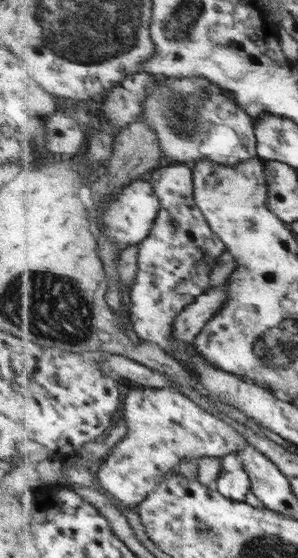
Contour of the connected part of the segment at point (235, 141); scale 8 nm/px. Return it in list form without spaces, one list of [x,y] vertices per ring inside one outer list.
[[[165,77],[158,82],[156,88],[148,90],[144,108],[146,110],[141,116],[146,117],[146,121],[150,121],[150,125],[158,133],[158,141],[161,142],[162,152],[167,162],[193,164],[202,159],[210,159],[223,165],[237,165],[259,156],[254,118],[244,110],[244,106],[238,100],[230,98],[218,84],[214,84],[208,78]]]

